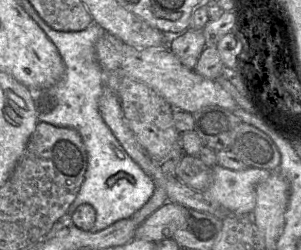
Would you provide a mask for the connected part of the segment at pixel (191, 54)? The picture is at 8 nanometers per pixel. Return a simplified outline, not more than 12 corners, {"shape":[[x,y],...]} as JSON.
{"shape":[[202,30],[169,37],[168,47],[195,69],[206,40]]}

